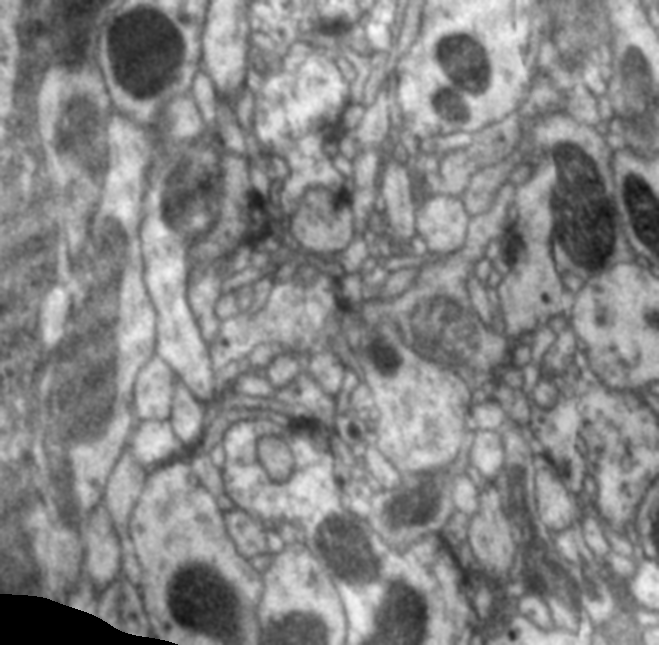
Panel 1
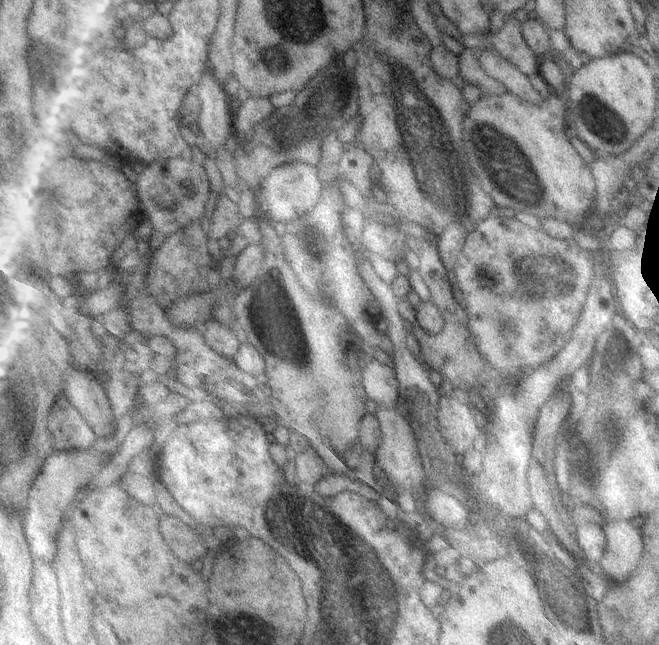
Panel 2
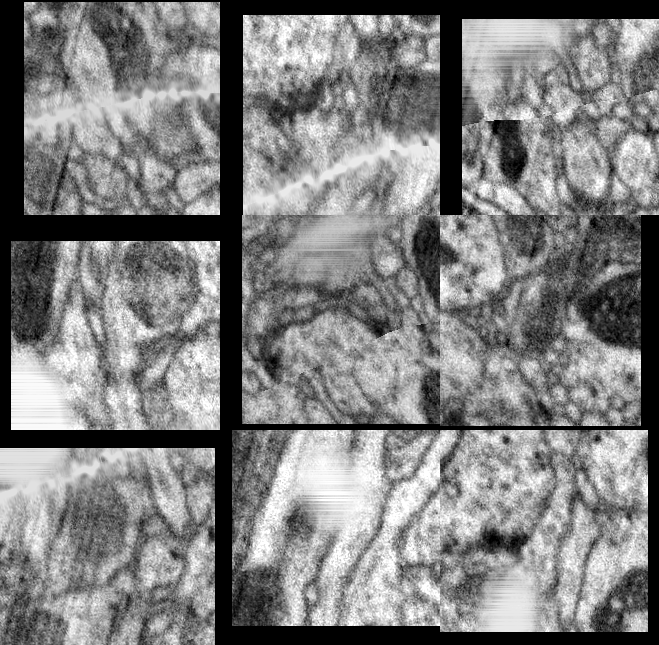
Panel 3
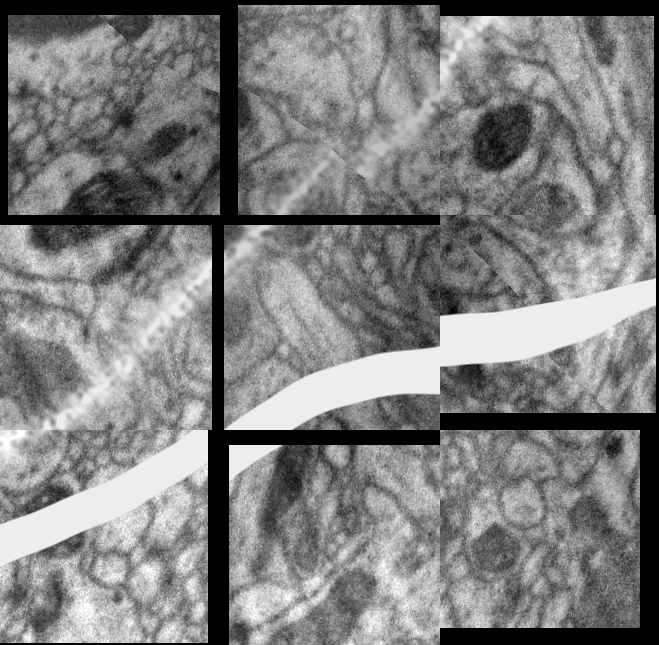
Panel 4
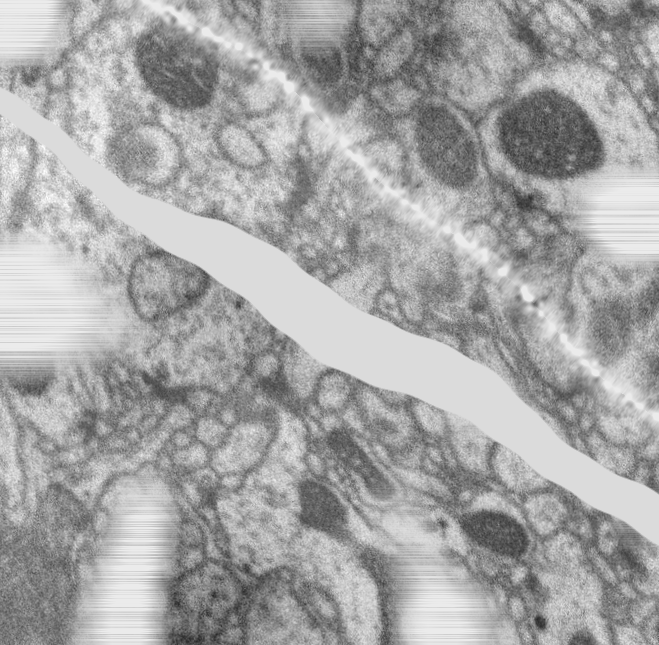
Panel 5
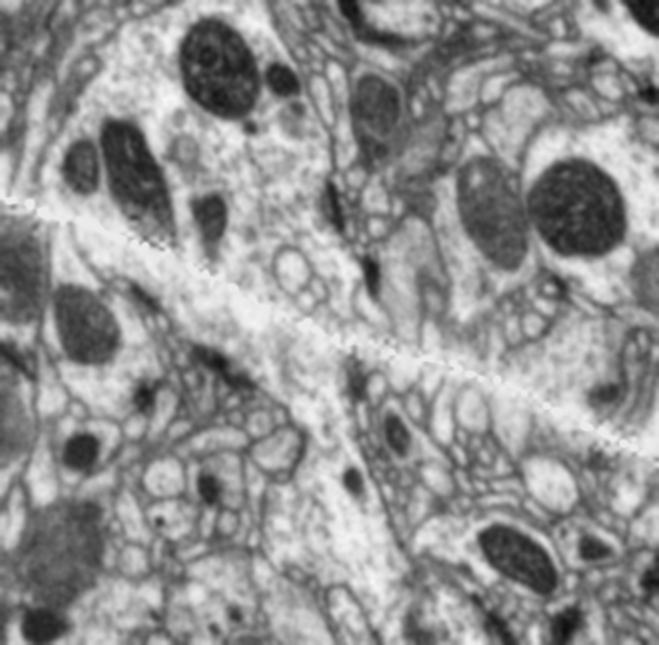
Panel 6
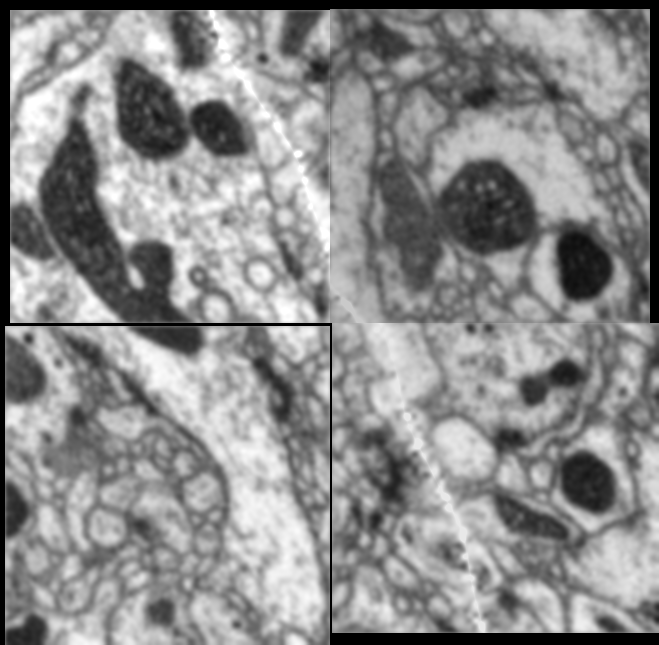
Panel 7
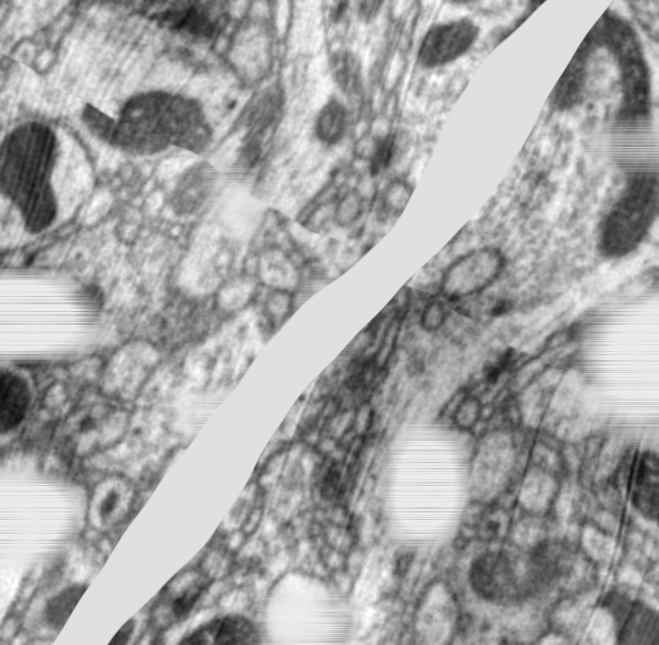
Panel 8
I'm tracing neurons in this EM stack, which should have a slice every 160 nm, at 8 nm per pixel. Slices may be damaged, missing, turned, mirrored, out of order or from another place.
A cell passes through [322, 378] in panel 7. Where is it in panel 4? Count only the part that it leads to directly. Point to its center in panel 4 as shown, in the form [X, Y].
[335, 451]

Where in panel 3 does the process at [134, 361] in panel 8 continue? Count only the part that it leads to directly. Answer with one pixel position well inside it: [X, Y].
[636, 159]

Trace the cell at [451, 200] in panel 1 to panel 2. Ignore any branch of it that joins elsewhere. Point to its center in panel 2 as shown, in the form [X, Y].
[292, 190]

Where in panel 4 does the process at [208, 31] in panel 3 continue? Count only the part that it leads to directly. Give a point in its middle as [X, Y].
[81, 113]

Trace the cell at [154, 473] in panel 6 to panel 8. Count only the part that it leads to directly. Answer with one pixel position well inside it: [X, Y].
[532, 492]

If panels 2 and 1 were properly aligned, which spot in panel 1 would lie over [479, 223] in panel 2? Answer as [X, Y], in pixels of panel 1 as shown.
[602, 259]

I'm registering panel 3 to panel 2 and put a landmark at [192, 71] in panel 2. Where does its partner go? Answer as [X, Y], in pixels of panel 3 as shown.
[351, 22]

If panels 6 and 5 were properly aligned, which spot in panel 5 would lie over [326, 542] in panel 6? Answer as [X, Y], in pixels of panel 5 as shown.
[289, 539]

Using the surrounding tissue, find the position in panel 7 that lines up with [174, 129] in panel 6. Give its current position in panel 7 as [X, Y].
[118, 184]

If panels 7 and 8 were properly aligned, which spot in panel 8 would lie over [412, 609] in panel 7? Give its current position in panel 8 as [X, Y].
[238, 571]

